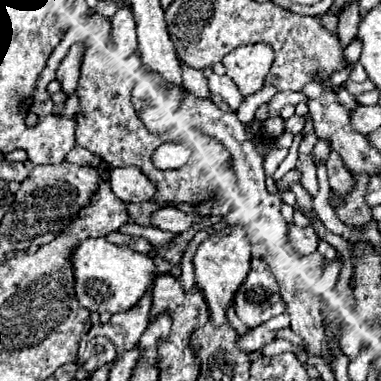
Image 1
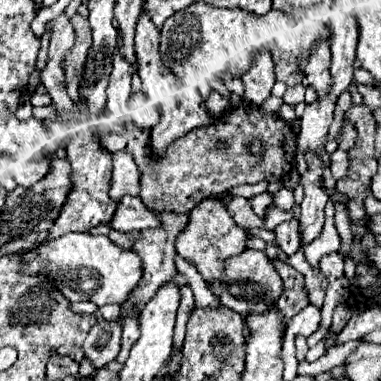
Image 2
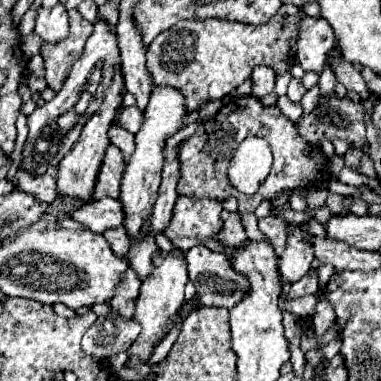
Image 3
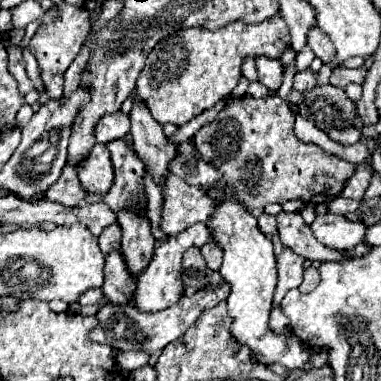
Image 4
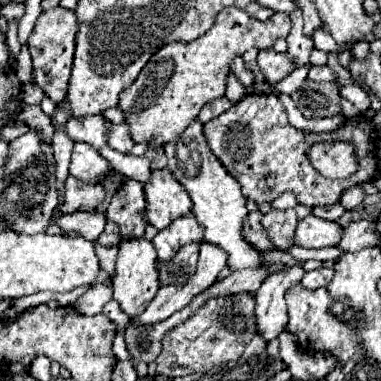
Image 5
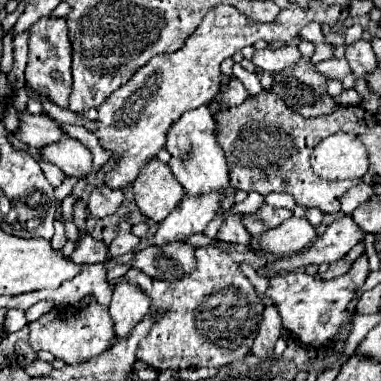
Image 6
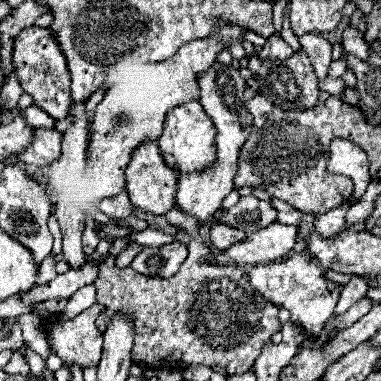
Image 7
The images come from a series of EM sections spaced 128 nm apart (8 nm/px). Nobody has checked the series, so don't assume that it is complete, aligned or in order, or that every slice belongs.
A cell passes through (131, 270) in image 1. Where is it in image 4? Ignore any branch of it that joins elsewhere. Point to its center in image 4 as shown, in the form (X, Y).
(40, 265)

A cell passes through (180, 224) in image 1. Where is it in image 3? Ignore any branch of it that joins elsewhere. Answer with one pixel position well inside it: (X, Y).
(100, 217)

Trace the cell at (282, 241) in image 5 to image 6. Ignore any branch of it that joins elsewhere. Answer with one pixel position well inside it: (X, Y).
(268, 218)

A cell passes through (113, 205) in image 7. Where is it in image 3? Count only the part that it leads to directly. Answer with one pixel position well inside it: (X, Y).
(42, 186)

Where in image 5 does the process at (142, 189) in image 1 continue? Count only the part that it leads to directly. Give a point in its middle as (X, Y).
(88, 165)

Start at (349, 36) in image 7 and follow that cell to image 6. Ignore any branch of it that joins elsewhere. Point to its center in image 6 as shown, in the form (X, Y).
(362, 58)

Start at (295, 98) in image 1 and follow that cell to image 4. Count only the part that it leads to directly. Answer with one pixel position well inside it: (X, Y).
(304, 80)

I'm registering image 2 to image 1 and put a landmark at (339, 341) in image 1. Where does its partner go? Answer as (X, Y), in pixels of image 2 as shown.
(339, 337)

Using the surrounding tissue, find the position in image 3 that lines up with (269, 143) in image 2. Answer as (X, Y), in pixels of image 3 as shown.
(266, 144)

